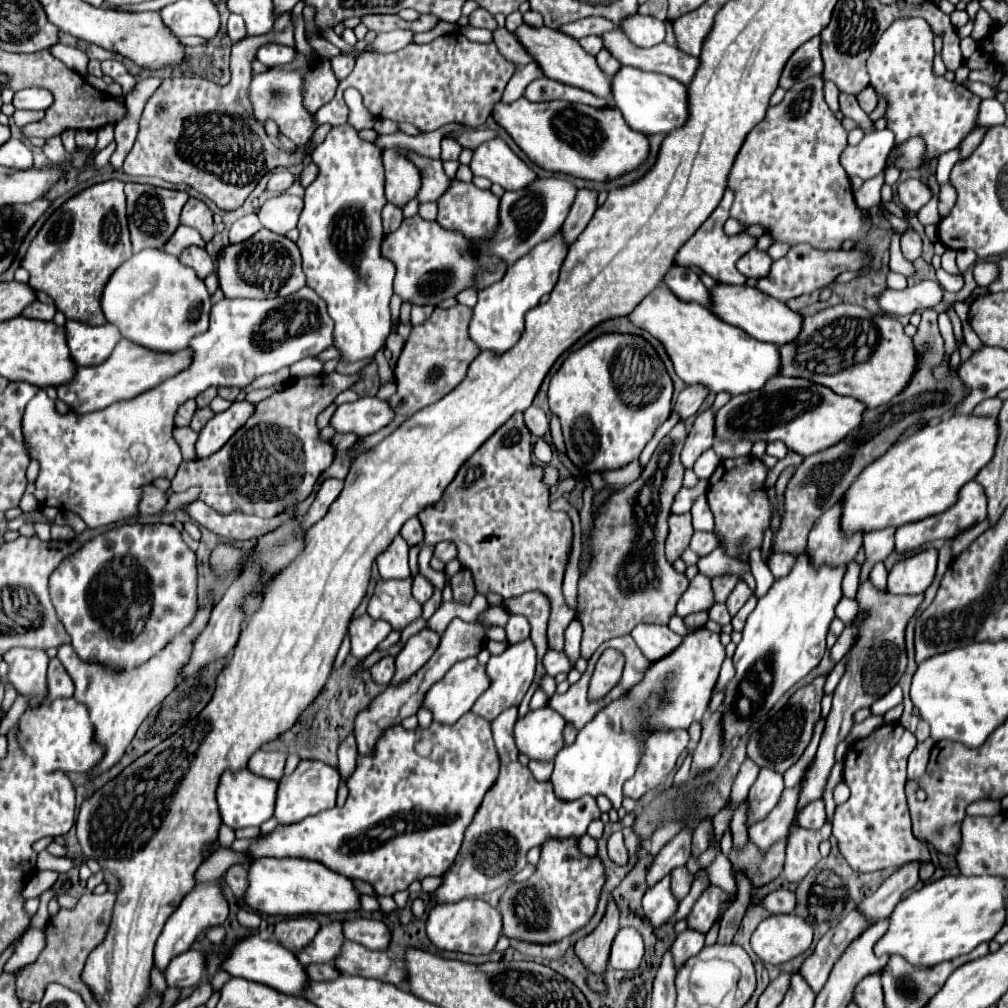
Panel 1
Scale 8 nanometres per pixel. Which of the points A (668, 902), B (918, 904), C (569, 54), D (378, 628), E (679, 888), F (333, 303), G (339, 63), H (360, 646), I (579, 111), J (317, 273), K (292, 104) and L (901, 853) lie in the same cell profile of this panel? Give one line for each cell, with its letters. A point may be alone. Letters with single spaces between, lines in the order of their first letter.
A
B
C
D H
E
F J
G
I
K
L

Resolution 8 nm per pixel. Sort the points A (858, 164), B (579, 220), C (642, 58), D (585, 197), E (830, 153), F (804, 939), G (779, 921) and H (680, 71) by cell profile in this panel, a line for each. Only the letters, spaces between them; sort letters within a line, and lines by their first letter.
A
B D
C H
E
F G

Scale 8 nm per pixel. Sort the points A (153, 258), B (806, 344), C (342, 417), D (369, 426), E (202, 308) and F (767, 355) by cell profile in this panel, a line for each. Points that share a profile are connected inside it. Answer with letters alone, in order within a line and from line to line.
A E
B
C D
F

